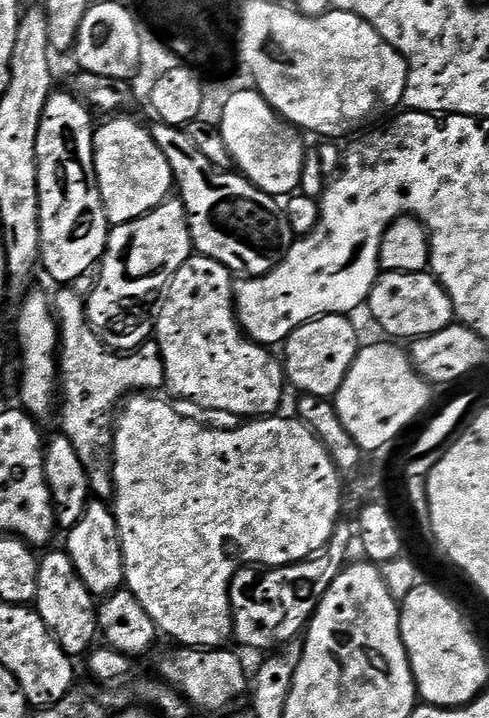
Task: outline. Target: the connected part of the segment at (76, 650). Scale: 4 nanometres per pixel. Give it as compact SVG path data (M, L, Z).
M67 551L48 552L40 556L34 607L66 655L79 658L93 651L97 643L95 640L98 640L98 604L86 582L82 582L78 570L74 570L74 562Z

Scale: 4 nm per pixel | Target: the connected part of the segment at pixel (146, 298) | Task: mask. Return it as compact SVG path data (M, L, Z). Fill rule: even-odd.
M169 198L142 218L125 224L117 224L109 231L108 249L105 250L104 258L98 265L100 277L97 278L92 293L87 293L86 296L88 320L109 348L121 354L127 354L150 339L156 326L154 309L162 293L174 278L174 274L178 274L180 267L193 255L188 215L183 201L179 198Z

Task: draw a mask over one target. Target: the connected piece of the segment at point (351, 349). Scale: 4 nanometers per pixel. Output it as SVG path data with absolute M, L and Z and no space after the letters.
M319 316L317 320L306 322L294 330L288 339L282 345L282 363L284 365L284 375L287 383L297 388L297 393L310 396L319 396L321 398L335 397L336 392L342 386L354 358L360 353L362 339L356 333L356 328L351 324L348 316Z

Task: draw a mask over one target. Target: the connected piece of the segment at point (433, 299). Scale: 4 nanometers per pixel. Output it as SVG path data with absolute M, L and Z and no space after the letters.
M428 270L381 271L368 295L366 312L376 319L377 326L388 335L385 337L396 342L411 342L423 336L438 334L438 330L446 330L456 320L456 311L450 294L440 285L439 279Z

